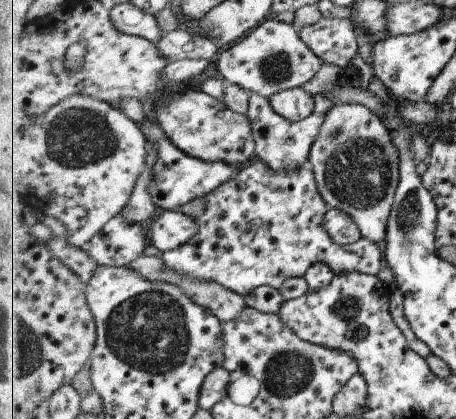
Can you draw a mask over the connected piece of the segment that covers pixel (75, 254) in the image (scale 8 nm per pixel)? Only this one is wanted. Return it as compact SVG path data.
M52 237L46 245L58 260L68 265L88 286L99 264L85 249L73 247L60 237Z

